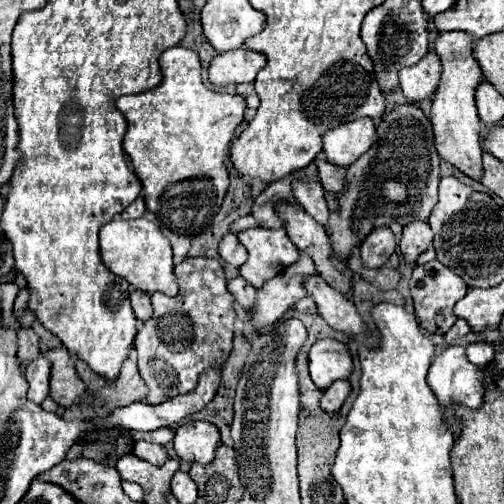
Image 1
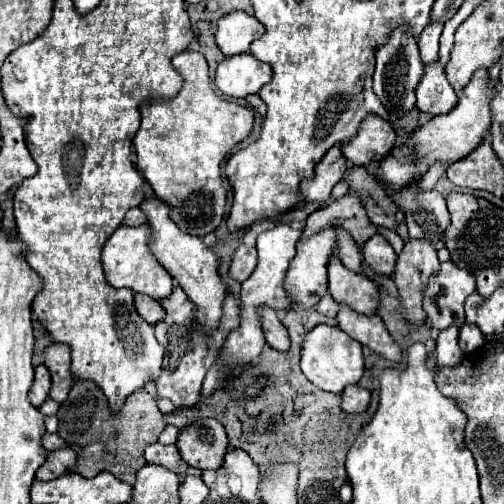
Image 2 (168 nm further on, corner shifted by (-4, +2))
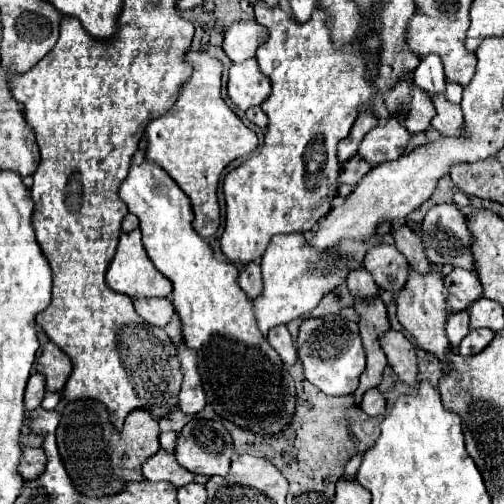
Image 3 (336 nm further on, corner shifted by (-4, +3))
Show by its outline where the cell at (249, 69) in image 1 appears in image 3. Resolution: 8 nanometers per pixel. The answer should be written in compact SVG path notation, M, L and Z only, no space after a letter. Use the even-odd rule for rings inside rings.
M247 59L243 63L235 63L229 69L227 83L229 99L241 109L261 105L271 93L271 81L261 73L257 59Z

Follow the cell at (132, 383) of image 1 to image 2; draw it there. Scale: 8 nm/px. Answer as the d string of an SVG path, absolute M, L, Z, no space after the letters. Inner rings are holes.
M77 380L69 392L69 398L61 404L59 412L59 436L71 444L77 452L77 464L73 472L83 478L93 478L107 470L115 478L133 484L135 472L145 466L143 450L147 444L157 442L165 428L165 418L157 408L157 400L147 390L137 390L125 400L119 412L111 412L103 390L93 380Z

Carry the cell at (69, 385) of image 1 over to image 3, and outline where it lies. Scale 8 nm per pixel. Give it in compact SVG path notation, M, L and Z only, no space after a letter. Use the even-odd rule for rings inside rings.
M45 343L37 357L37 371L47 379L47 391L61 391L65 387L67 377L71 375L71 359L55 345Z

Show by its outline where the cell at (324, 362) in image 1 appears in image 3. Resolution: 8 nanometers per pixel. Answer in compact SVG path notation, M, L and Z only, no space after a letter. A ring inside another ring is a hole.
M341 315L309 317L299 327L297 353L305 369L305 377L327 395L351 395L359 385L359 375L365 369L365 349L359 337L359 325Z

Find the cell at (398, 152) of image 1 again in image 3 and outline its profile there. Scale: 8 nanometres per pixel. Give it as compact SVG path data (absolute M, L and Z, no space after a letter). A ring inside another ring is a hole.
M435 205L427 211L423 221L421 237L427 245L427 257L437 265L453 265L465 267L469 271L477 271L473 267L473 235L465 227L465 215L457 209L457 205Z

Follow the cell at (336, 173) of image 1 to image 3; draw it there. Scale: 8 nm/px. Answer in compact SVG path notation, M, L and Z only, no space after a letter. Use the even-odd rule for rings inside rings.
M407 225L403 227L393 227L393 237L395 237L395 247L407 255L407 261L413 269L417 269L417 273L425 275L431 273L433 267L425 255L425 243L421 241L419 233L411 231Z

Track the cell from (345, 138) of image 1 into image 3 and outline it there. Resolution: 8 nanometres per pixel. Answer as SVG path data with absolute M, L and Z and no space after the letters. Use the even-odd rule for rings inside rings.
M389 119L385 121L385 125L381 123L365 135L359 145L359 155L371 165L393 161L407 149L409 137L409 131L397 119Z

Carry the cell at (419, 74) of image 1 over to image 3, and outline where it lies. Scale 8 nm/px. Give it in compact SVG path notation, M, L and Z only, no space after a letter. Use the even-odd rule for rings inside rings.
M433 97L433 105L437 109L437 115L433 119L433 127L441 133L441 135L453 135L453 133L461 133L461 125L465 125L463 121L463 113L459 105L453 105L447 101L447 97Z

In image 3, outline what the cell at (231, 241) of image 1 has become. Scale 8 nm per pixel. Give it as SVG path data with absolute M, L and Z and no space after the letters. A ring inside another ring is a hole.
M249 263L247 267L243 267L239 275L239 285L251 299L261 295L261 267L257 263Z

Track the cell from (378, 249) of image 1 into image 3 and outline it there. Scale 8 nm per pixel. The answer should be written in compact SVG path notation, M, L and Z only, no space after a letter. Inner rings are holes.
M381 243L373 247L367 253L363 265L371 273L379 289L399 293L405 287L409 275L409 263L405 261L405 255L395 245Z

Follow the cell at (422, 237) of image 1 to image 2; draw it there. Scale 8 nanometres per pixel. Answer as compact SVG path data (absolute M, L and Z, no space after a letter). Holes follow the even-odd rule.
M411 238L405 242L405 248L397 258L393 278L399 288L407 320L413 324L425 322L425 312L421 308L421 290L427 284L427 278L437 270L439 260L435 244L429 244L423 238Z

